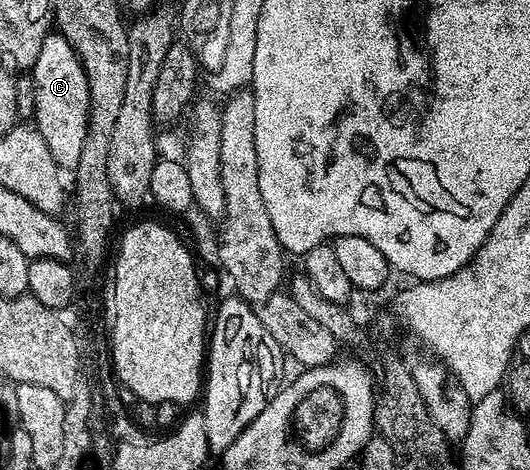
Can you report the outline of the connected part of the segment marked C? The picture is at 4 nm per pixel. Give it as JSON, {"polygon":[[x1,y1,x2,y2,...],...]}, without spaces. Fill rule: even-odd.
{"polygon":[[58,31,47,34,41,43,41,55,33,66,35,82,34,128,39,130,45,147,59,164,60,170,74,170,77,159,81,159,81,143,85,143,87,116,89,115,89,83,83,65,75,54,75,48]]}

